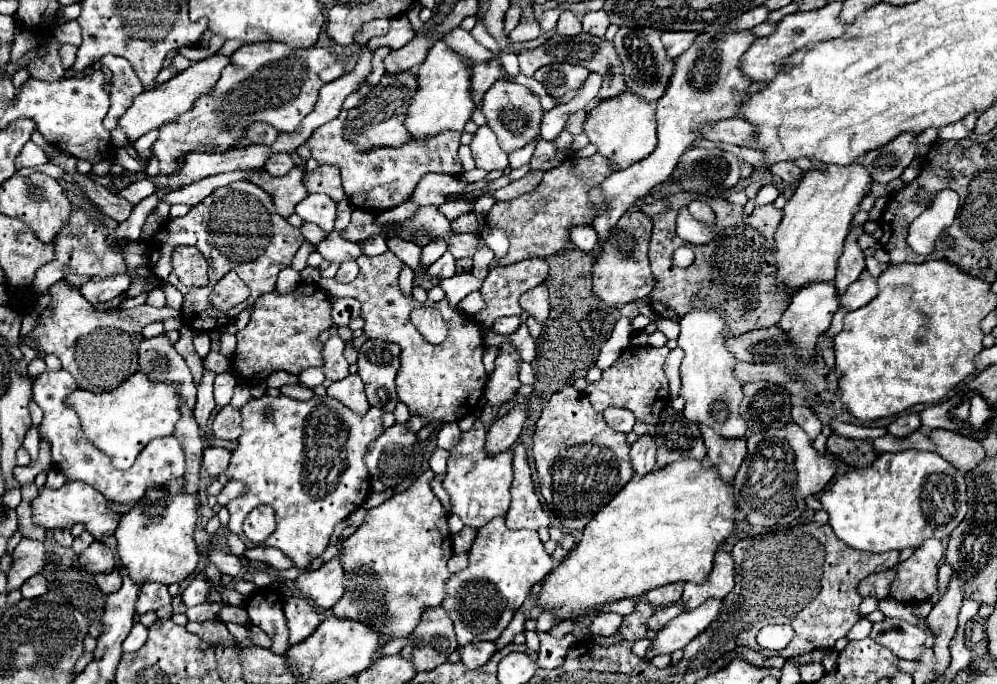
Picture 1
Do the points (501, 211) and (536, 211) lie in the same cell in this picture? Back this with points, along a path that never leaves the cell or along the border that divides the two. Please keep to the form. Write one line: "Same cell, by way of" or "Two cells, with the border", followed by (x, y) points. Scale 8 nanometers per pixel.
Same cell, by way of (517, 214)

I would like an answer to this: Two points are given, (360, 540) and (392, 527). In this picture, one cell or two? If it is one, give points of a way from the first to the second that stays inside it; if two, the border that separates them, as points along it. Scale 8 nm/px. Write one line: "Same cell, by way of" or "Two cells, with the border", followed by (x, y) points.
Same cell, by way of (375, 534)

